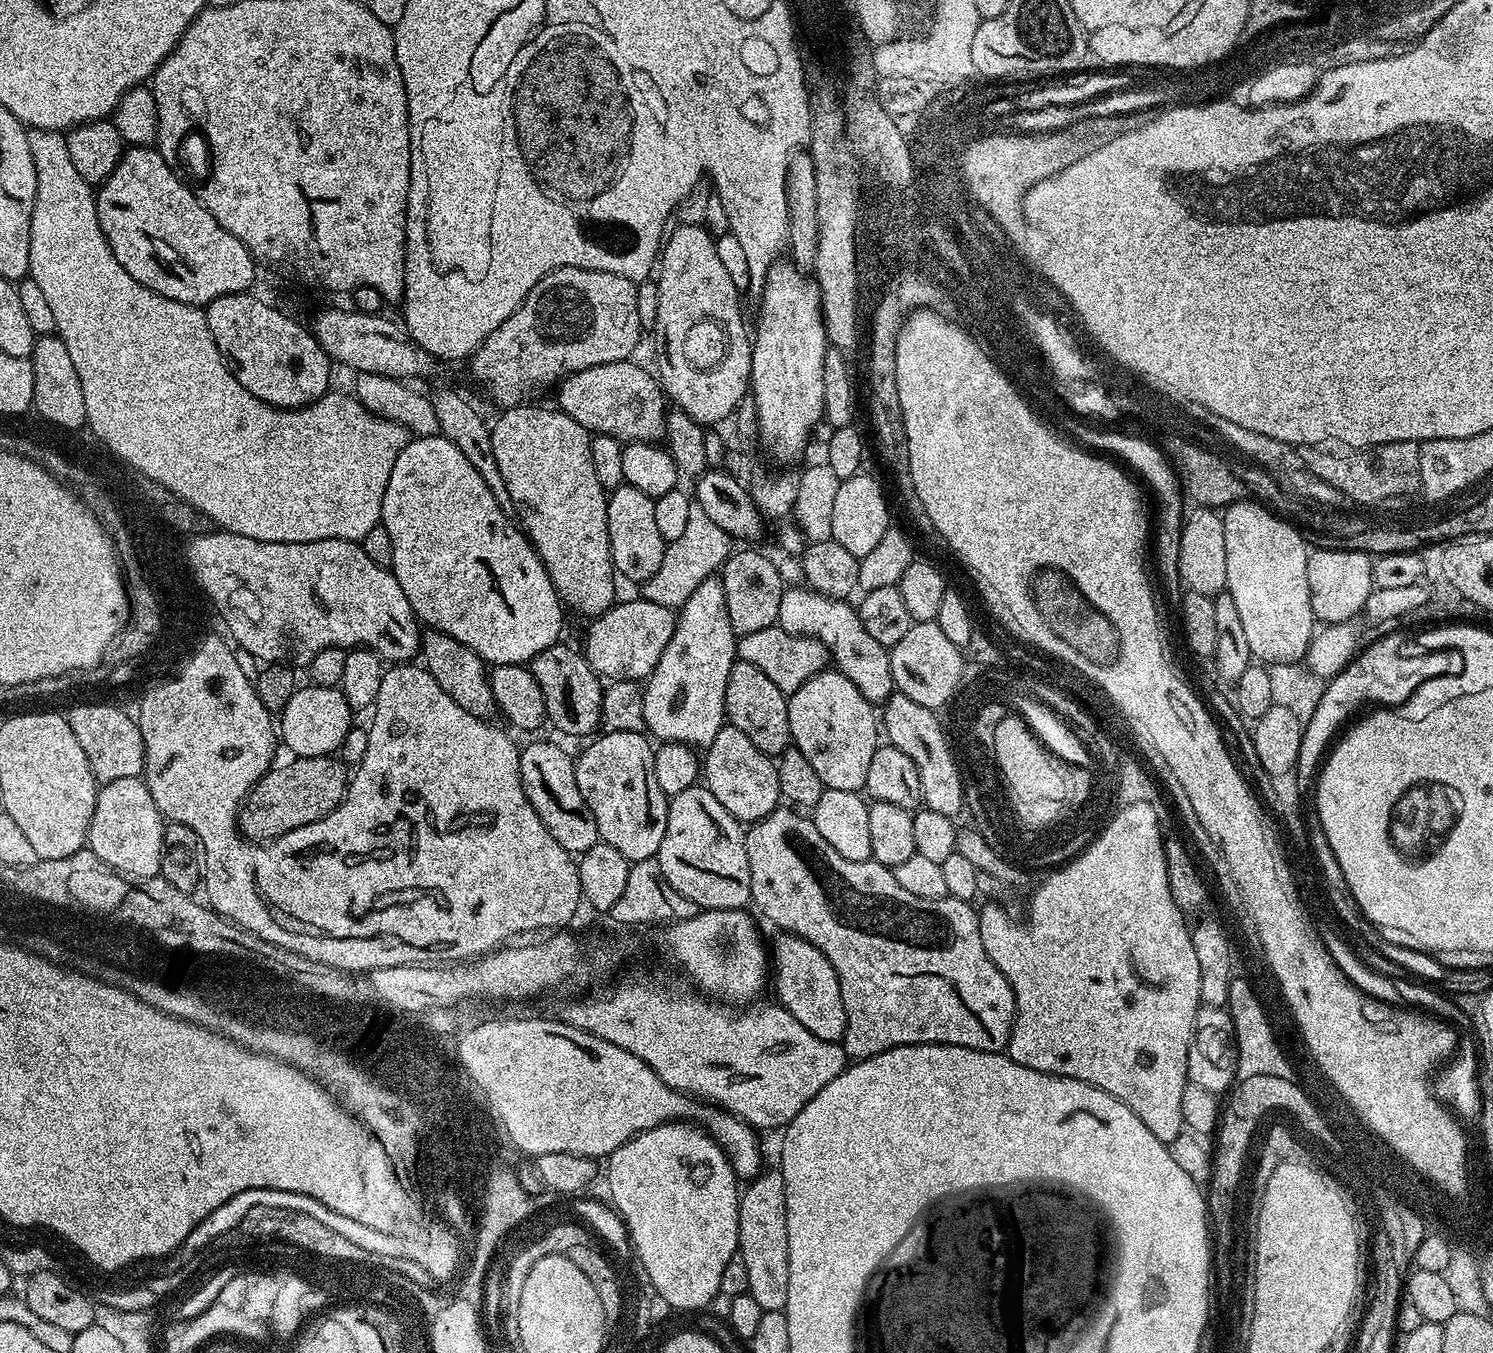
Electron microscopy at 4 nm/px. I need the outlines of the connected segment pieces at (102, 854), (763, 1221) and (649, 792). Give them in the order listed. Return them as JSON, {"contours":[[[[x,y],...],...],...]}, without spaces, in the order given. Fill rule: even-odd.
{"contours":[[[[141,777],[118,778],[118,782],[110,782],[97,791],[86,844],[111,869],[128,878],[141,876],[139,879],[145,882],[160,876],[165,823]]],[[[779,1170],[761,1171],[743,1185],[738,1206],[738,1255],[746,1262],[750,1286],[747,1295],[758,1302],[764,1312],[783,1312],[788,1293],[788,1227],[786,1226],[786,1182]]],[[[643,731],[604,732],[574,760],[578,790],[582,790],[582,798],[594,814],[600,840],[614,846],[630,862],[653,859],[662,846],[662,834],[666,834],[669,797],[658,786],[654,775],[656,753],[647,739]]]]}

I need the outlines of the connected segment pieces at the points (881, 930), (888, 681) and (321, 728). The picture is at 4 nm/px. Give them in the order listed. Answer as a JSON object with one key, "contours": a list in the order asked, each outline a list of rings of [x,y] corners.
{"contours":[[[[781,806],[745,831],[746,858],[750,862],[751,903],[756,904],[757,910],[774,927],[780,928],[776,930],[810,942],[810,946],[822,950],[830,966],[834,966],[834,974],[838,974],[838,986],[842,990],[842,1006],[846,1006],[846,1030],[842,1041],[844,1053],[853,1061],[858,1061],[877,1056],[891,1048],[911,1044],[953,1044],[970,1050],[1004,1052],[1007,1049],[1008,1040],[1012,1037],[1012,1024],[1016,1021],[1016,999],[1010,982],[1006,982],[1002,970],[998,970],[998,966],[990,962],[990,954],[986,954],[985,948],[982,947],[980,917],[977,909],[975,907],[972,909],[973,905],[969,901],[955,900],[949,895],[943,900],[935,900],[934,898],[917,898],[914,894],[909,894],[903,886],[898,886],[893,869],[882,866],[874,859],[850,862],[842,858],[842,854],[838,854],[838,850],[834,850],[830,842],[822,838],[822,834],[818,834],[811,818],[807,815],[799,816],[799,814],[804,815],[791,807]]],[[[807,586],[801,588],[785,587],[782,606],[778,606],[778,626],[787,632],[797,632],[812,636],[826,645],[830,660],[840,673],[874,706],[883,705],[893,695],[892,671],[888,661],[889,649],[882,647],[862,626],[859,611],[848,605],[847,599],[836,600],[823,592],[814,592]]],[[[312,684],[308,688],[297,687],[283,701],[278,716],[278,736],[293,757],[331,756],[339,753],[346,734],[354,727],[354,713],[339,687],[327,688]]]]}

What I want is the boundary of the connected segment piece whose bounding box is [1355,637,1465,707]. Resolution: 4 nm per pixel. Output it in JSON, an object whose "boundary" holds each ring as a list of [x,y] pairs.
{"boundary":[[[1381,637],[1373,639],[1366,648],[1363,647],[1355,660],[1368,660],[1368,692],[1364,692],[1364,705],[1396,707],[1408,701],[1418,686],[1425,682],[1438,677],[1454,677],[1465,669],[1464,657],[1453,648],[1431,649],[1416,655],[1408,656],[1401,651],[1391,650]]]}

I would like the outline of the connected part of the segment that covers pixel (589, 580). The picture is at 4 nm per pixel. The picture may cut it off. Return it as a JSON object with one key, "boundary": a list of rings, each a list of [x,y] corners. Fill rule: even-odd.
{"boundary":[[[517,406],[514,408],[505,408],[499,414],[496,425],[491,425],[492,448],[494,450],[495,461],[502,472],[502,479],[506,482],[506,487],[510,492],[511,498],[514,500],[514,506],[517,508],[518,524],[525,536],[527,536],[536,553],[540,555],[540,561],[544,564],[546,574],[550,578],[550,582],[554,586],[556,595],[560,597],[563,607],[576,612],[581,612],[587,618],[595,618],[603,616],[607,608],[611,608],[617,603],[616,596],[616,580],[617,573],[612,567],[612,555],[610,554],[610,534],[608,533],[608,496],[604,488],[598,482],[598,478],[594,474],[594,462],[592,461],[592,451],[590,450],[590,433],[582,426],[578,426],[578,422],[574,422],[574,418],[567,416],[565,412],[552,408],[524,408],[525,406]]]}

